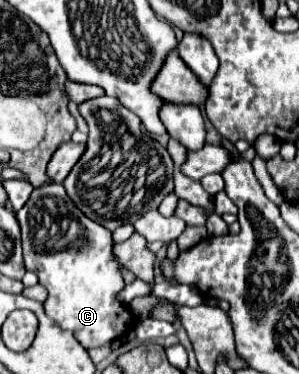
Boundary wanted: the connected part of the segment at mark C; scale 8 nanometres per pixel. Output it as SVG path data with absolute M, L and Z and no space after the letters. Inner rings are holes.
M50 183L34 189L26 205L16 211L16 217L22 227L26 269L34 271L48 291L44 303L48 317L72 331L84 349L102 347L134 329L132 311L116 301L124 279L112 257L112 233L88 219L66 195L64 185ZM64 221L68 221L66 227Z

